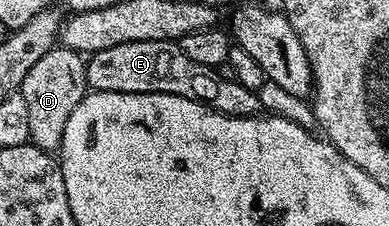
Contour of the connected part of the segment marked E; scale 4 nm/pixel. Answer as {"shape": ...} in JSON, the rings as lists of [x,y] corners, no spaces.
{"shape":[[[175,40],[166,42],[122,42],[122,46],[110,46],[110,50],[98,50],[87,57],[84,69],[88,87],[93,92],[121,92],[122,94],[174,94],[178,98],[190,98],[205,104],[227,116],[261,115],[260,92],[246,90],[242,82],[221,78],[216,69],[193,62],[182,54]]]}

